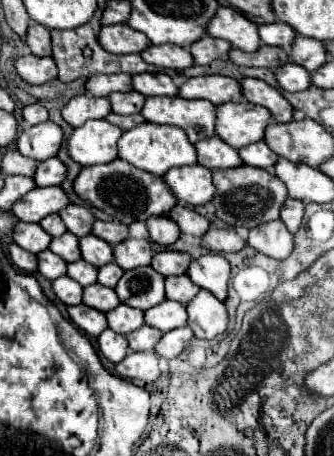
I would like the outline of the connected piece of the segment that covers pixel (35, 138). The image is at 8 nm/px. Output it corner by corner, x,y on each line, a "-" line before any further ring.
45,121
33,127
27,127
17,137
17,151
29,159
45,161
55,157
63,141
63,131
59,125

